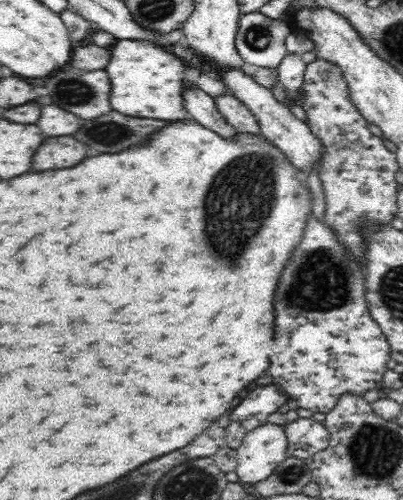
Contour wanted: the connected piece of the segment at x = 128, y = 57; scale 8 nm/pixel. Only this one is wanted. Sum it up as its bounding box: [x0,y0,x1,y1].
[107,39,191,121]

